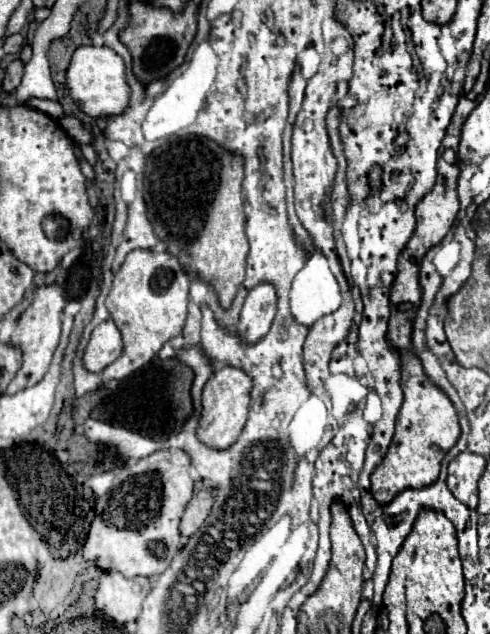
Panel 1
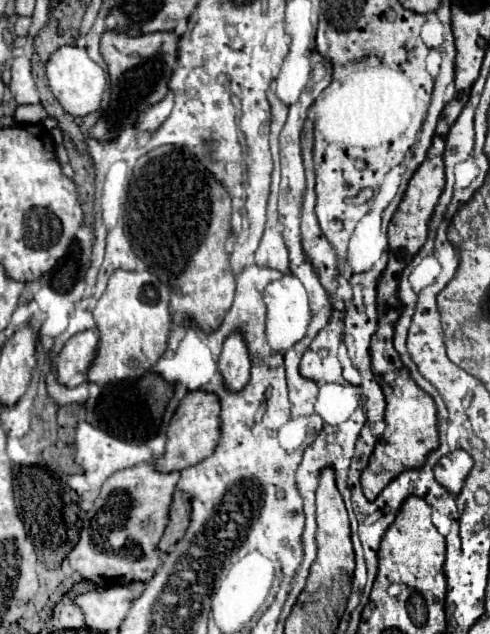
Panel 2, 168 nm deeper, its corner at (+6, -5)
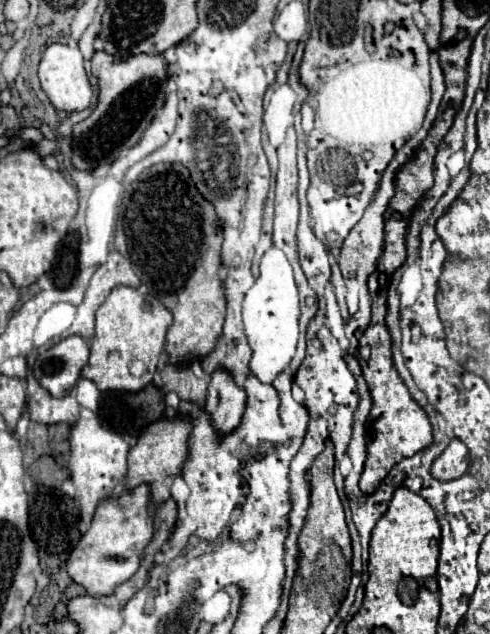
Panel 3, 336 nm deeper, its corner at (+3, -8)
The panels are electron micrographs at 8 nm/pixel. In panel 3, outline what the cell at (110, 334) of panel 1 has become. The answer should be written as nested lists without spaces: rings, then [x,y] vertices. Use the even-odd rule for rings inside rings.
[[[67,336],[59,344],[37,354],[33,376],[51,396],[67,396],[75,388],[87,358],[87,342],[81,336]]]

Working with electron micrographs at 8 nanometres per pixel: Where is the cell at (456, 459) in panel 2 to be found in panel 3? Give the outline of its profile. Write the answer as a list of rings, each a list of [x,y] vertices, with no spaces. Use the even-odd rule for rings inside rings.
[[[453,438],[449,442],[449,446],[443,450],[443,454],[439,458],[435,458],[433,466],[431,466],[431,474],[437,478],[437,480],[453,480],[453,478],[459,478],[467,472],[469,468],[469,452],[467,452],[467,446]]]

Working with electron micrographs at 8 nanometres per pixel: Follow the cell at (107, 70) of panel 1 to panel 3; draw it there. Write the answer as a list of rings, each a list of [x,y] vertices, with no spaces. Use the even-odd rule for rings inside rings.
[[[49,44],[43,52],[43,58],[39,62],[39,80],[41,88],[47,94],[49,102],[59,110],[59,112],[75,112],[75,110],[85,110],[91,104],[93,98],[93,88],[91,80],[83,68],[83,56],[79,48],[67,46],[67,44]]]

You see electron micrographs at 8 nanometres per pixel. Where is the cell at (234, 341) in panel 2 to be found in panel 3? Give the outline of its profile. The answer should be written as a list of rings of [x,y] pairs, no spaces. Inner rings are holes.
[[[217,370],[211,374],[205,410],[209,414],[211,426],[219,432],[219,436],[225,436],[239,426],[245,412],[245,400],[245,390],[233,382],[229,372]]]

